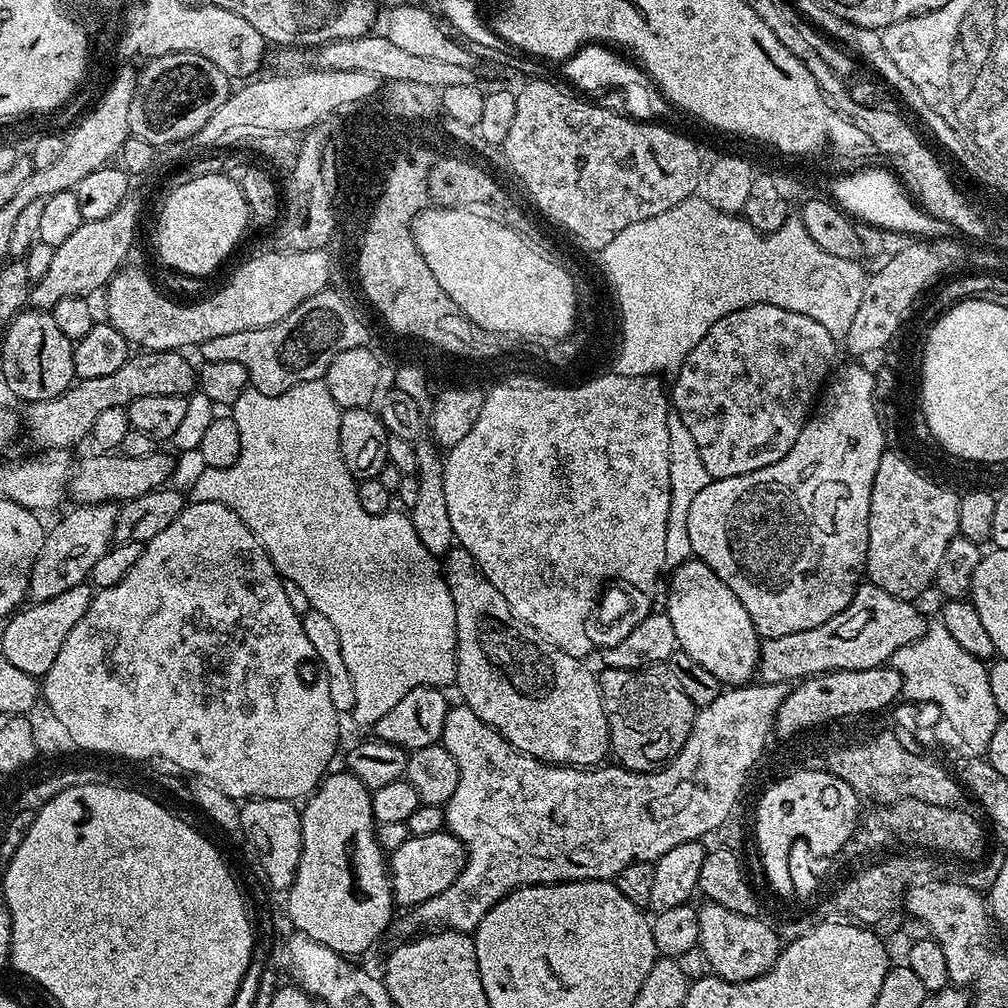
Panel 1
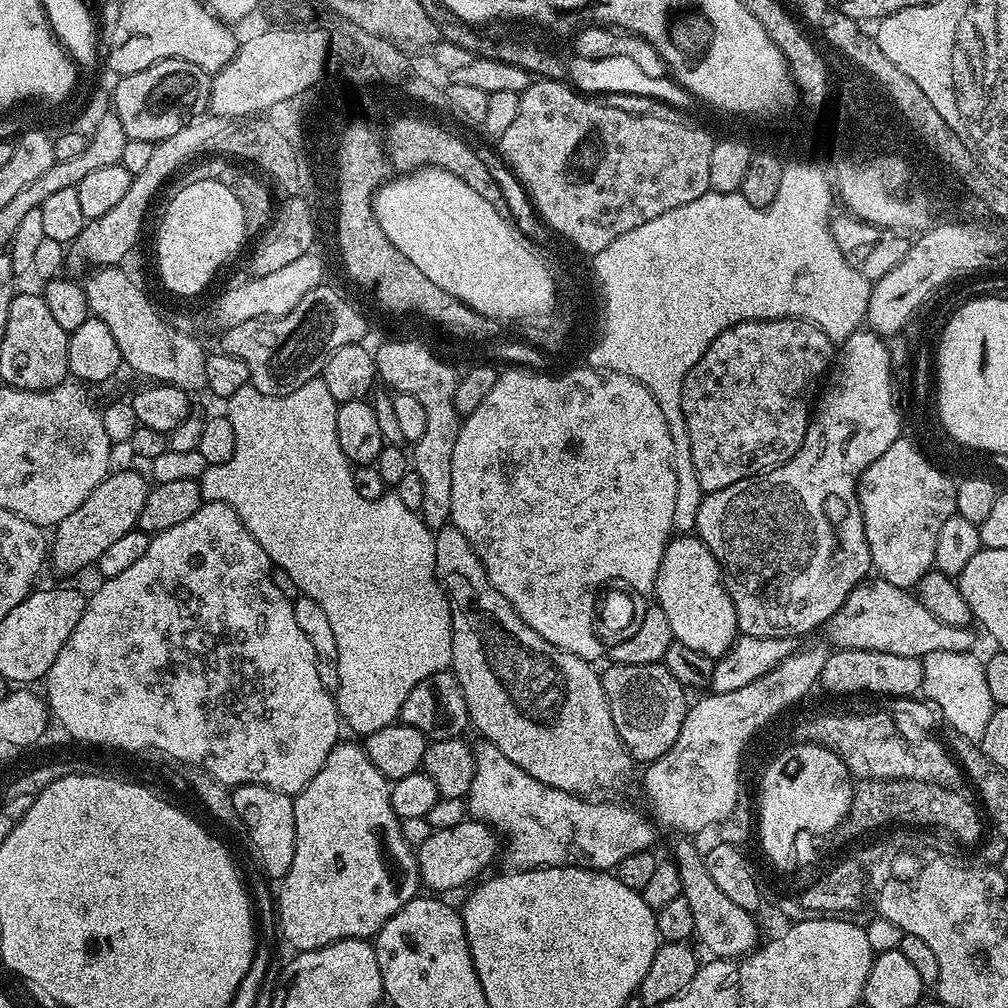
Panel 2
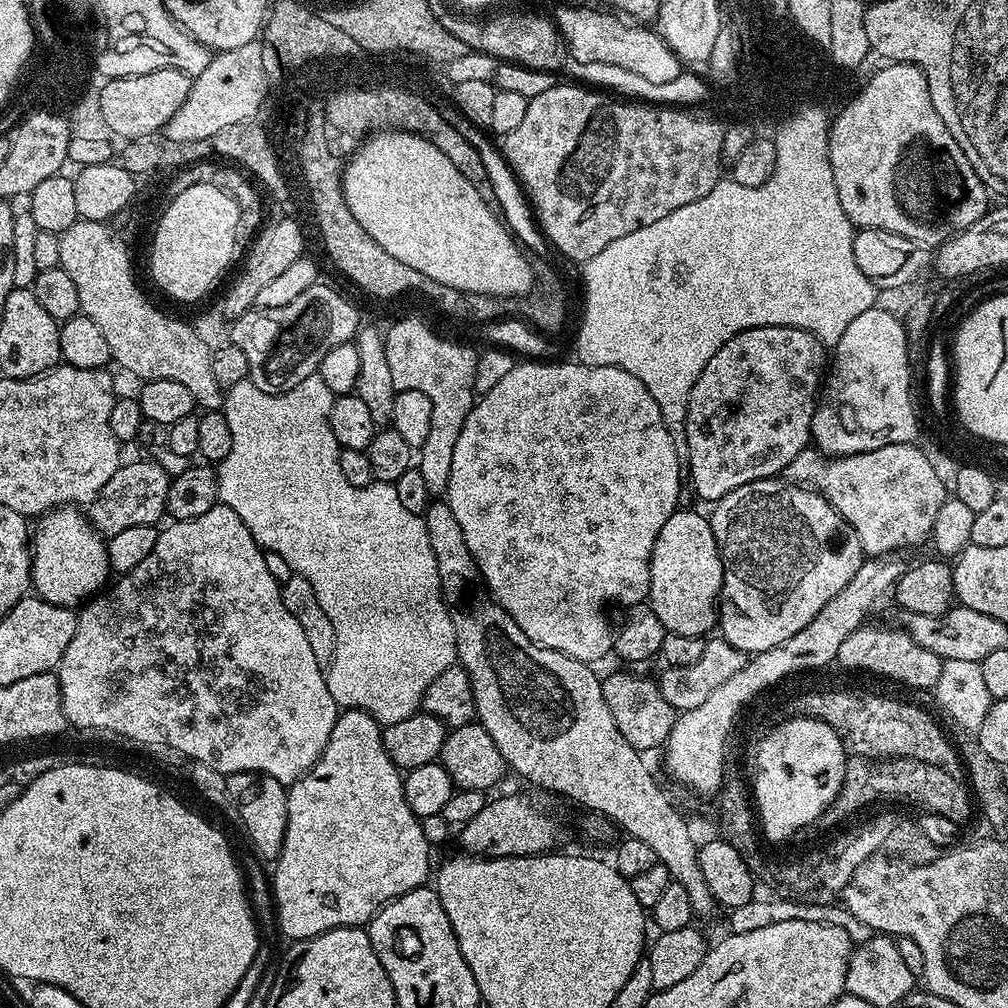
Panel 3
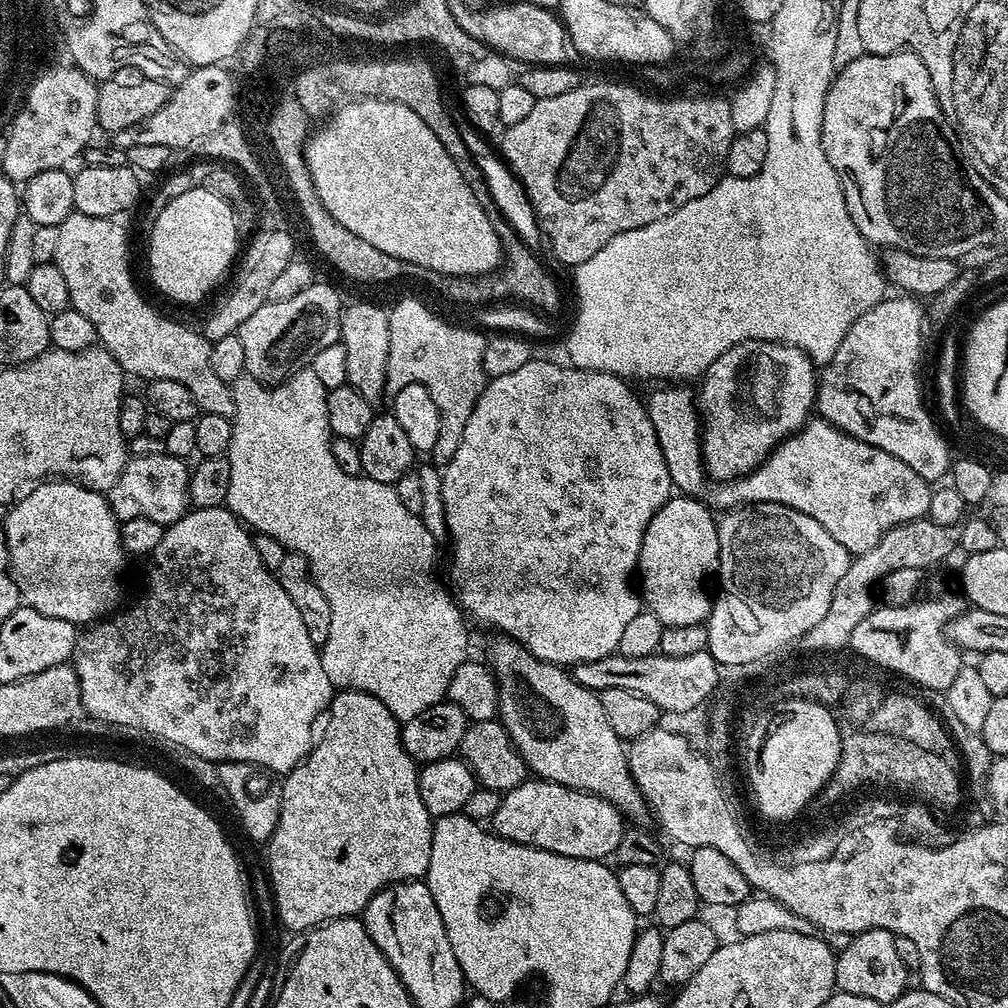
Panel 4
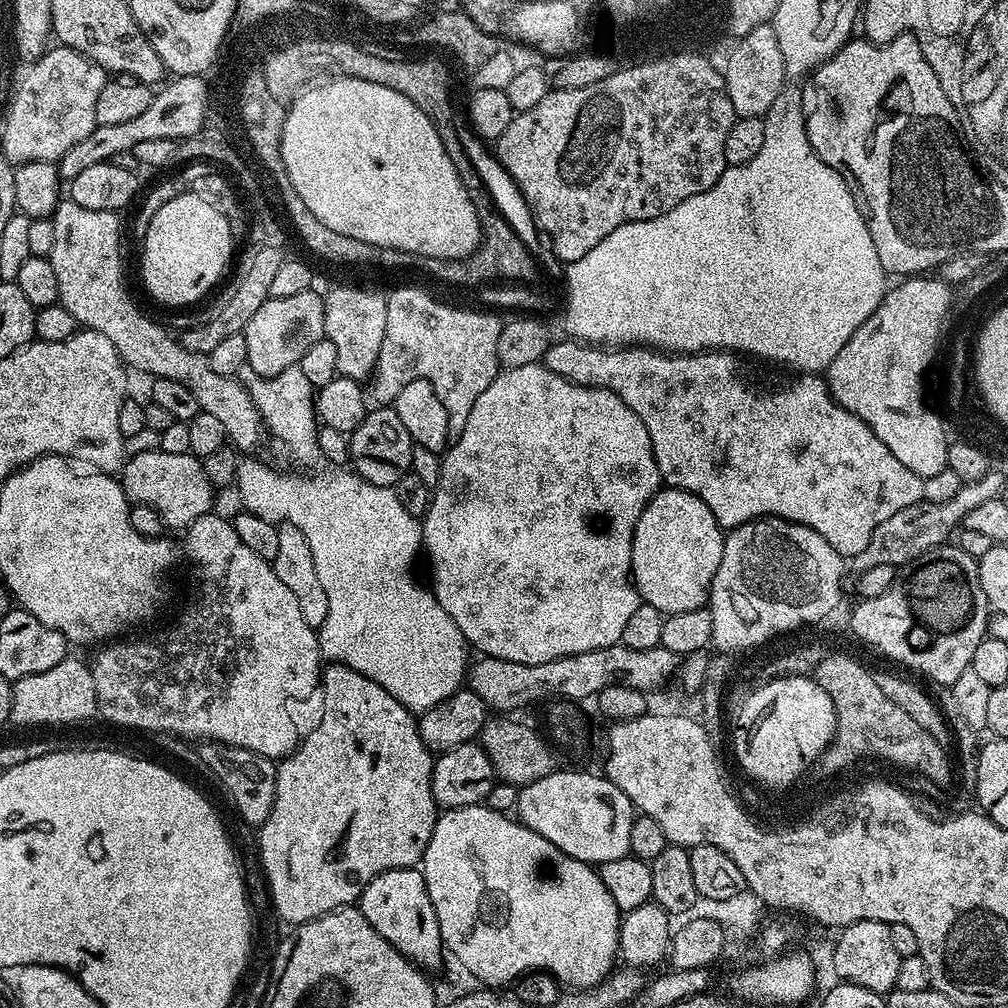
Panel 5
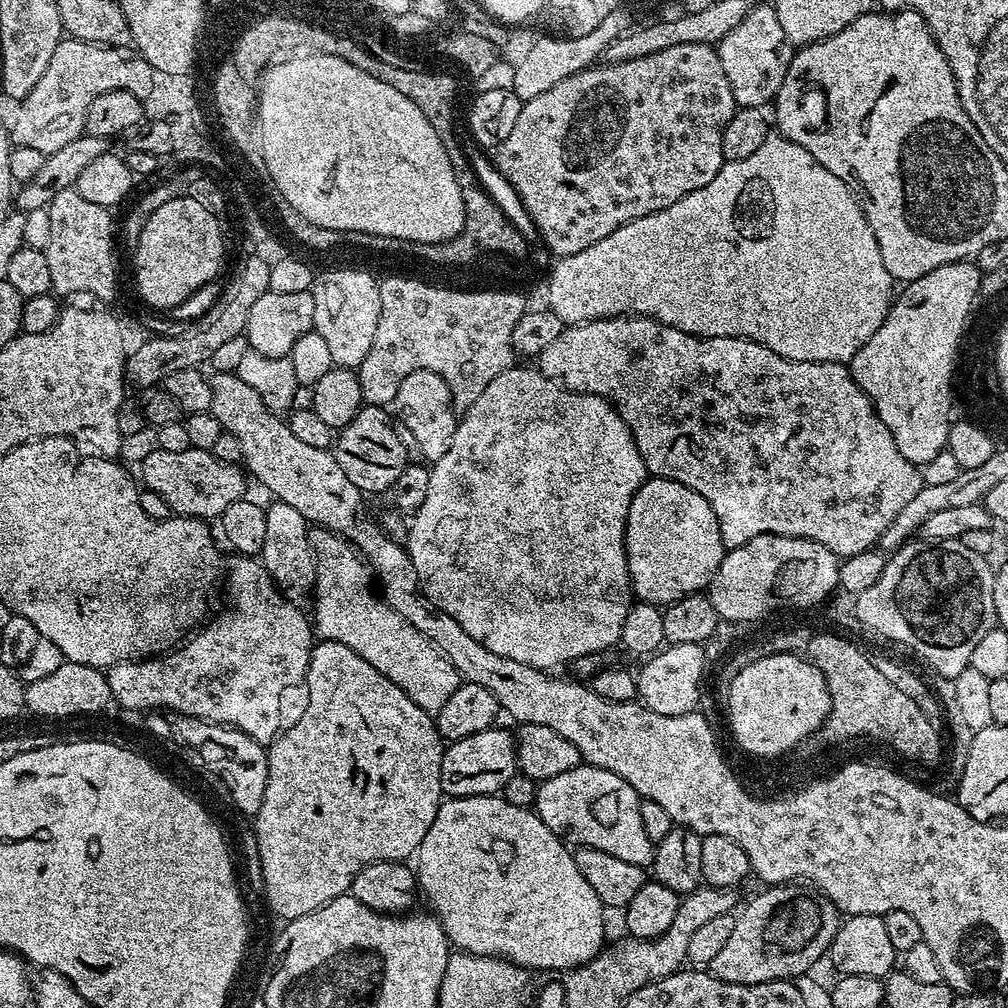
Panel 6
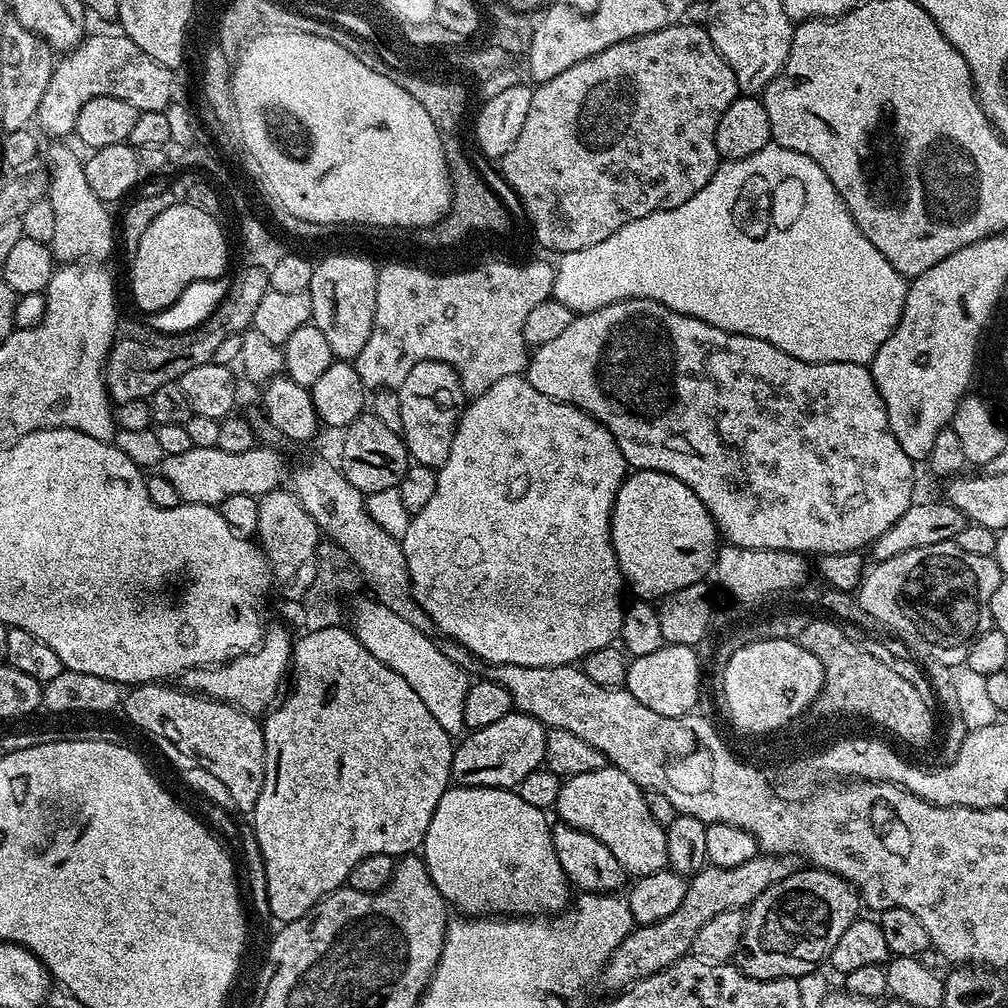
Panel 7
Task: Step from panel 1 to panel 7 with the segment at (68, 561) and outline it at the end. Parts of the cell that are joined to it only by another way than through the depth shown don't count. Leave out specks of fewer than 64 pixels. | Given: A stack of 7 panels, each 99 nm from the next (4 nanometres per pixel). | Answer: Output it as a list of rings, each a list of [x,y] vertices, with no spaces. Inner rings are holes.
[[[257,446],[243,454],[230,454],[221,448],[191,448],[186,454],[165,456],[158,469],[178,490],[185,504],[211,504],[218,506],[234,494],[250,494],[257,498],[281,487],[280,475],[284,472],[284,460],[272,448]]]

